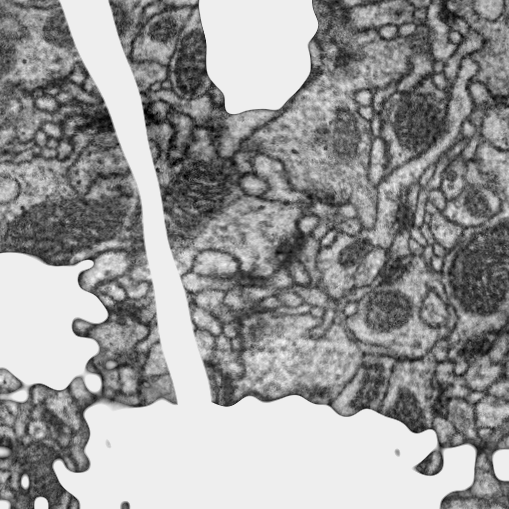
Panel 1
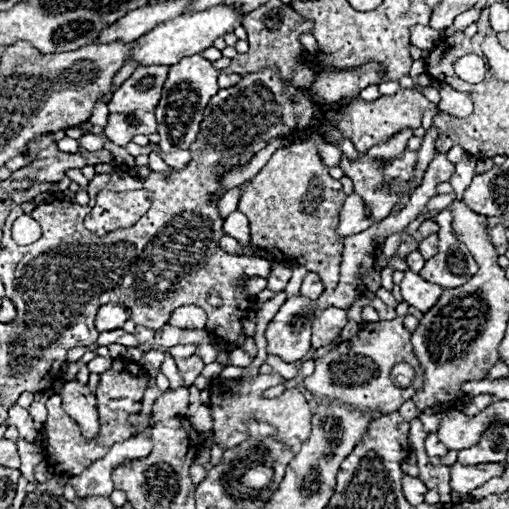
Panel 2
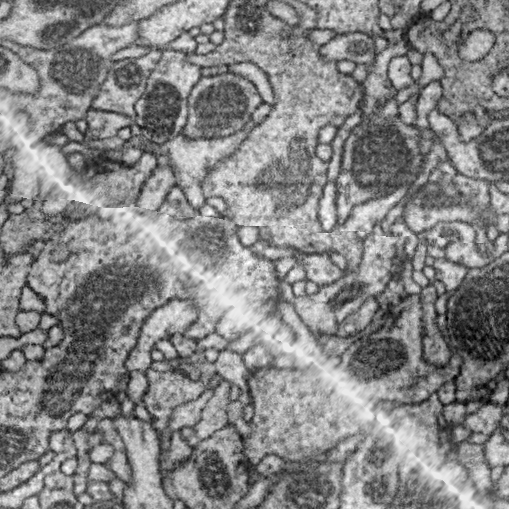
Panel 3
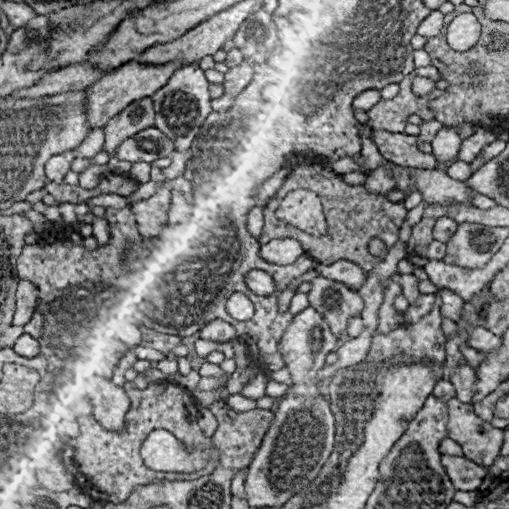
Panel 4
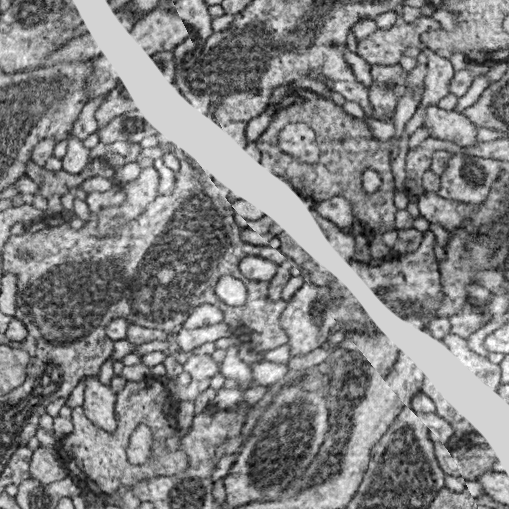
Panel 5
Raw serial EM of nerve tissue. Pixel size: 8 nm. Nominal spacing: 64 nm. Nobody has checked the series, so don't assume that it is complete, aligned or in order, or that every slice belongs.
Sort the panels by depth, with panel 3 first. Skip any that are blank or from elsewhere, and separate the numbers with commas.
3, 1, 2, 5, 4

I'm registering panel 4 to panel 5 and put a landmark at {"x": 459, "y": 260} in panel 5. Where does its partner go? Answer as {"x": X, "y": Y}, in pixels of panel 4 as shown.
{"x": 465, "y": 326}

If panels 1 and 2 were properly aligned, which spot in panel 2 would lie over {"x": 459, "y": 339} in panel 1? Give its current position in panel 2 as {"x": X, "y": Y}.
{"x": 428, "y": 401}

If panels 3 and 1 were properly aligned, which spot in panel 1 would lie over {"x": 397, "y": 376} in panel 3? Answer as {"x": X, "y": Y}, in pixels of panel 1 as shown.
{"x": 399, "y": 332}

